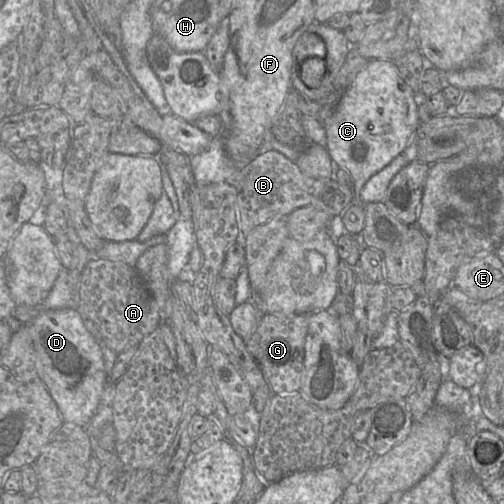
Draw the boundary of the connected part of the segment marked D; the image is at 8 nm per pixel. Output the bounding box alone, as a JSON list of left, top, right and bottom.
[27,307,106,428]

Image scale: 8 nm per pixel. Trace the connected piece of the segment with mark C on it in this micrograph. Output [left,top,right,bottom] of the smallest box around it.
[325,60,420,199]

